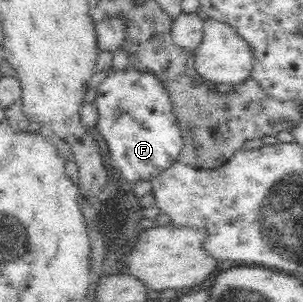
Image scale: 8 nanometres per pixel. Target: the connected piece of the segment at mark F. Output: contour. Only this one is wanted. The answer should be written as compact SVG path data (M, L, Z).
M131 68L124 72L113 70L96 90L97 96L93 104L99 110L99 121L95 127L107 145L109 163L115 176L131 185L138 181L150 182L179 159L183 138L178 120L167 90L151 73L138 73Z

